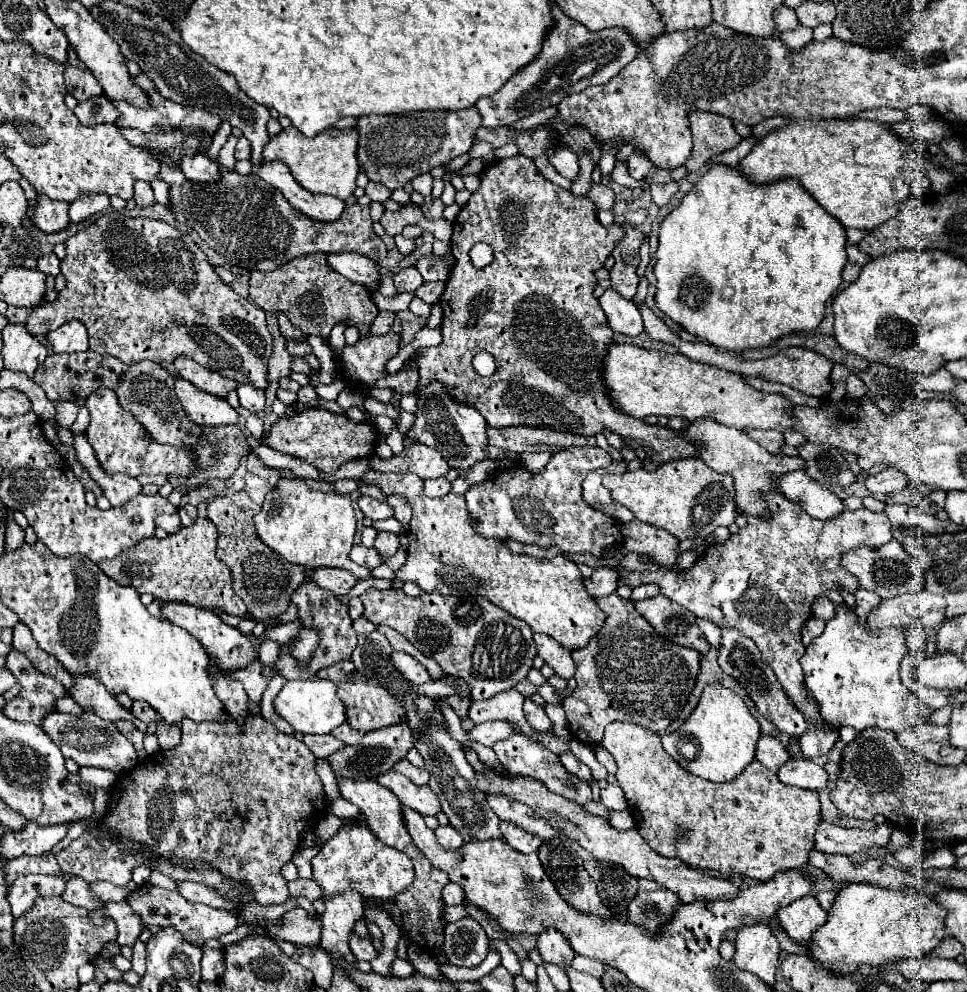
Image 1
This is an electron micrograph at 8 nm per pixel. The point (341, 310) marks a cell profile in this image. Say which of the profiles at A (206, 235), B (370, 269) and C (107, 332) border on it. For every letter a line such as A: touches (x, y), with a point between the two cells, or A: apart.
A: touches (288, 260)
B: touches (342, 275)
C: touches (257, 305)

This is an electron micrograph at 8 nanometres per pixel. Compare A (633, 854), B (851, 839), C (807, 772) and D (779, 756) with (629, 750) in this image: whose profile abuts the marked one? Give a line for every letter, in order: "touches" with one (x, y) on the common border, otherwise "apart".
A: touches (677, 857)
B: touches (814, 833)
C: touches (794, 785)
D: touches (765, 766)

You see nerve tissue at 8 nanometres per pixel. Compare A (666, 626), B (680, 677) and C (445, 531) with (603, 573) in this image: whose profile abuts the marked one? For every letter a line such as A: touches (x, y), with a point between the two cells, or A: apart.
A: apart
B: touches (605, 595)
C: touches (586, 589)

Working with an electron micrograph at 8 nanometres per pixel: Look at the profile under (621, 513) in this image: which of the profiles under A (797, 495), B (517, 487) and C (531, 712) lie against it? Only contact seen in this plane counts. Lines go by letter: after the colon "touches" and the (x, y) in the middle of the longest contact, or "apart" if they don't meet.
A: apart
B: touches (591, 506)
C: apart

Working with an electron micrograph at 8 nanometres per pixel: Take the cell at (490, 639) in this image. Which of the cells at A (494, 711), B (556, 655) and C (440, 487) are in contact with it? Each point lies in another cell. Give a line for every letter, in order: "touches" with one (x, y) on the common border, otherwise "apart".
A: touches (494, 695)
B: touches (535, 644)
C: apart

